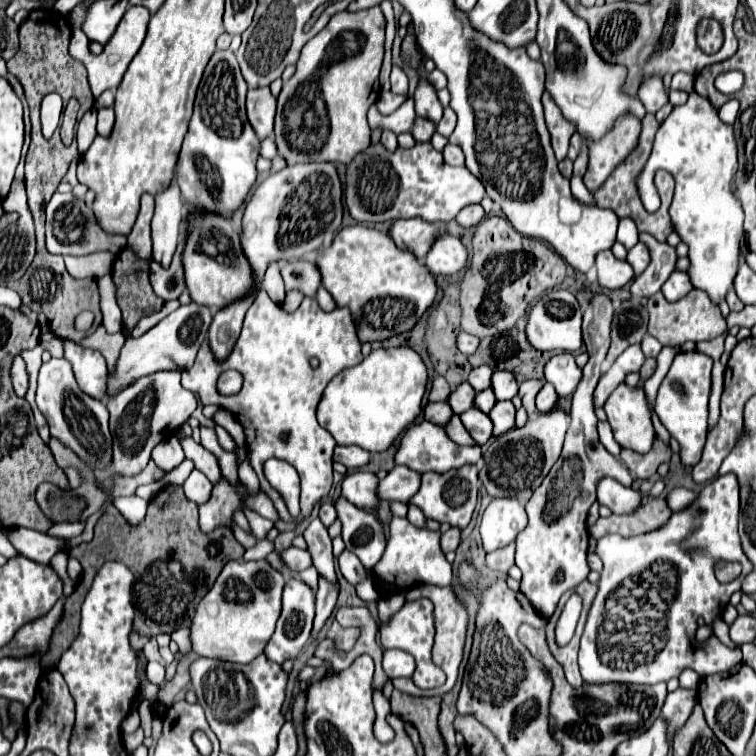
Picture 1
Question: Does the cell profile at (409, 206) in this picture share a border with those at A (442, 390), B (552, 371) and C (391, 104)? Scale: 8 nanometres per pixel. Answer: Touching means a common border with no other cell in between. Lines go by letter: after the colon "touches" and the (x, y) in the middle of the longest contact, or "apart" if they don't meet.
A: apart
B: apart
C: apart

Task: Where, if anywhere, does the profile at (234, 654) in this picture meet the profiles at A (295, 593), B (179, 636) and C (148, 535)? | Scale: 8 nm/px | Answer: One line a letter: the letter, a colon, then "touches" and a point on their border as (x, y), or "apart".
A: touches (278, 617)
B: touches (190, 640)
C: touches (219, 573)

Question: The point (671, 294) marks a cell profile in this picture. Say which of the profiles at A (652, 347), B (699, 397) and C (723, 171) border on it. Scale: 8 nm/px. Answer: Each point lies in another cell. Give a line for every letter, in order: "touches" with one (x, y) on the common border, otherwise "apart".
A: apart
B: apart
C: touches (690, 279)

